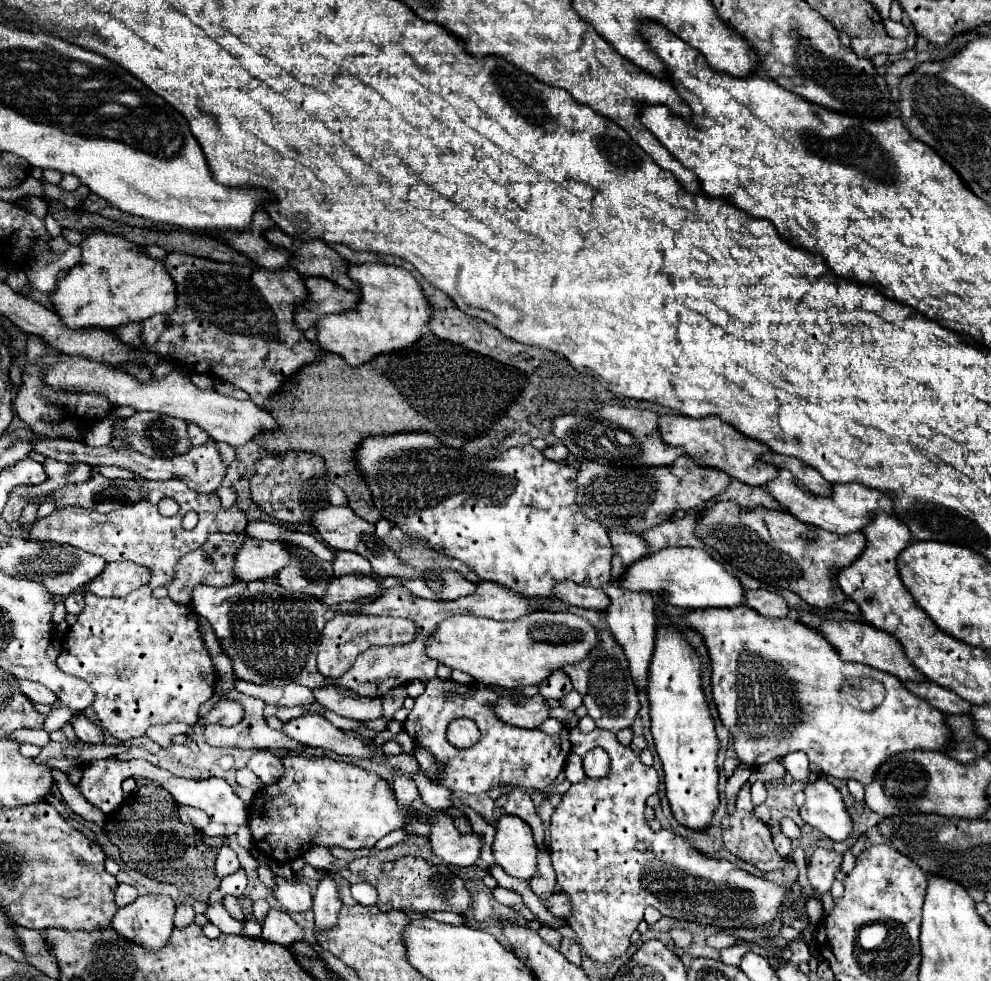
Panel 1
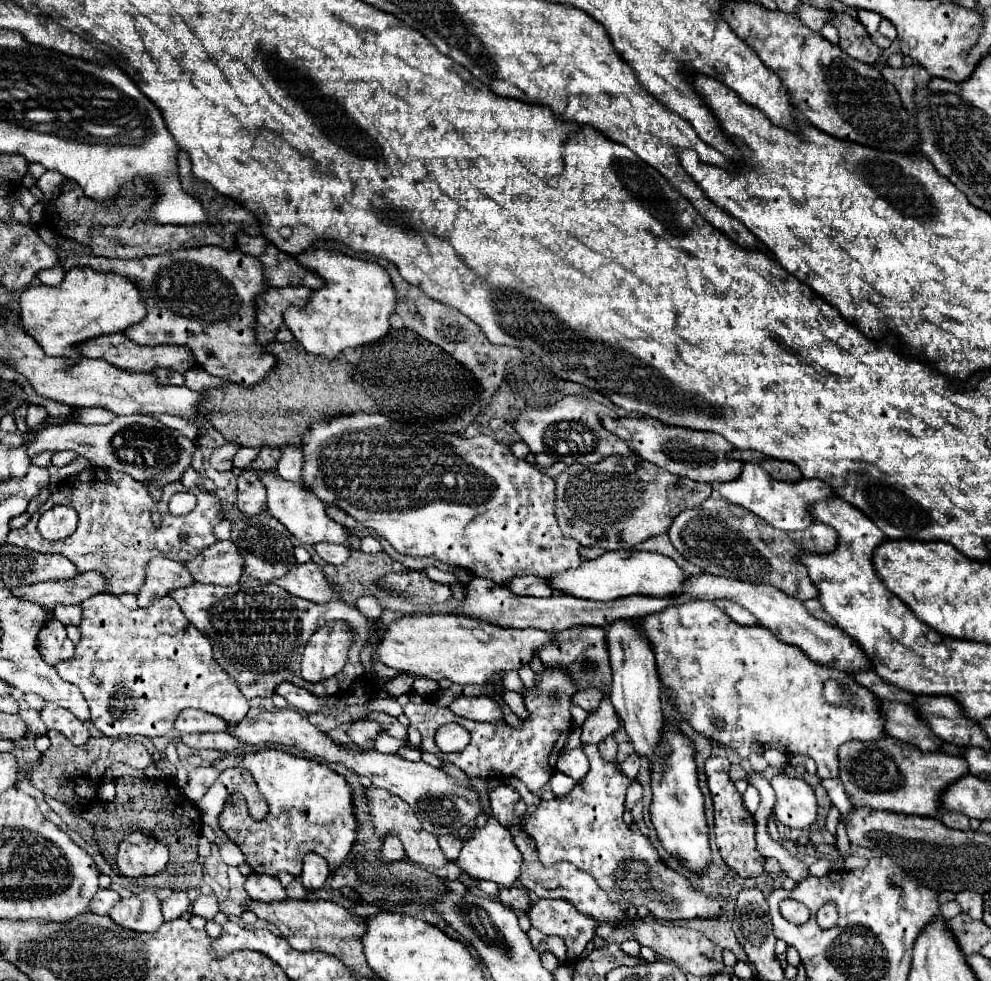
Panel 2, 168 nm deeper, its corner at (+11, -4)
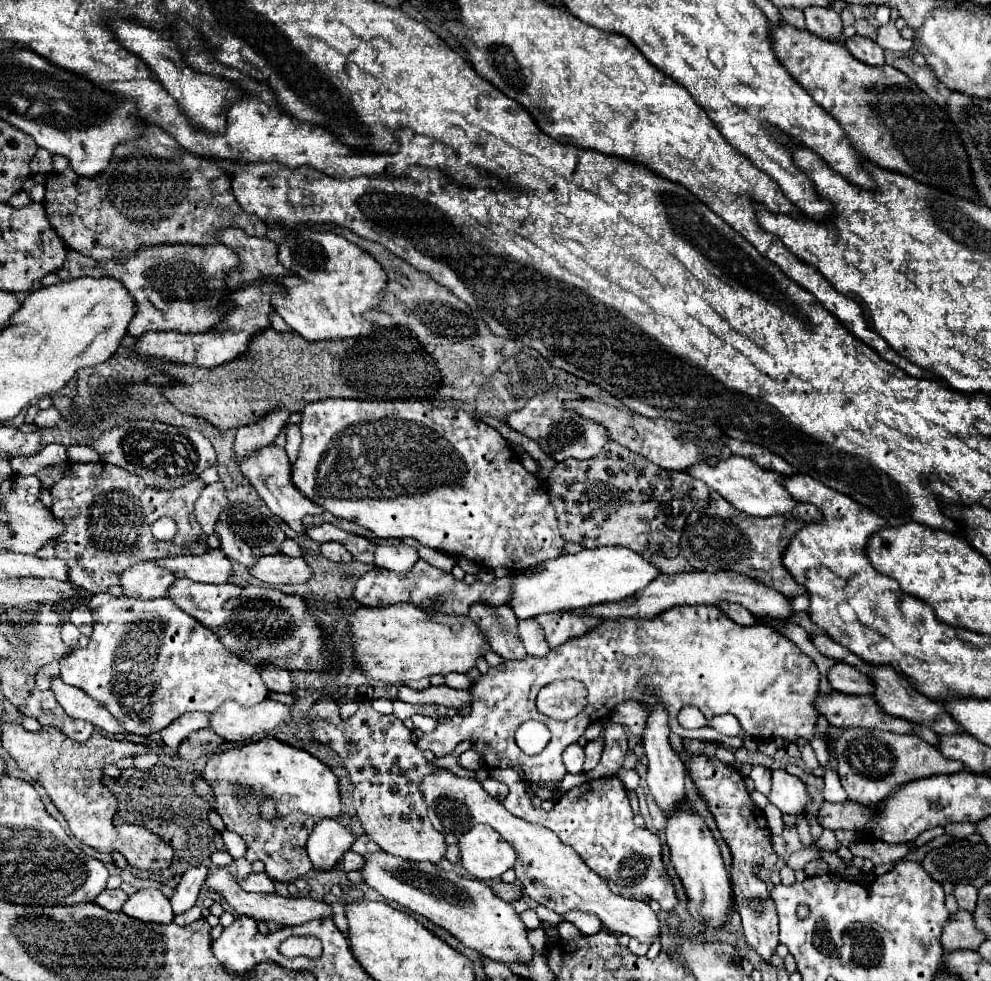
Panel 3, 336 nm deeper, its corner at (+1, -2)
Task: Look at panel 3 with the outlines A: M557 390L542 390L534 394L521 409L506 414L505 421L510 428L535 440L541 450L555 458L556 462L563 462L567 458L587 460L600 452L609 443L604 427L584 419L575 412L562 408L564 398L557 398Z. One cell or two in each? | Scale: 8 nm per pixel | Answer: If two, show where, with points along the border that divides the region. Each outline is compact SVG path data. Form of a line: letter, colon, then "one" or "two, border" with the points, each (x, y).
A: one

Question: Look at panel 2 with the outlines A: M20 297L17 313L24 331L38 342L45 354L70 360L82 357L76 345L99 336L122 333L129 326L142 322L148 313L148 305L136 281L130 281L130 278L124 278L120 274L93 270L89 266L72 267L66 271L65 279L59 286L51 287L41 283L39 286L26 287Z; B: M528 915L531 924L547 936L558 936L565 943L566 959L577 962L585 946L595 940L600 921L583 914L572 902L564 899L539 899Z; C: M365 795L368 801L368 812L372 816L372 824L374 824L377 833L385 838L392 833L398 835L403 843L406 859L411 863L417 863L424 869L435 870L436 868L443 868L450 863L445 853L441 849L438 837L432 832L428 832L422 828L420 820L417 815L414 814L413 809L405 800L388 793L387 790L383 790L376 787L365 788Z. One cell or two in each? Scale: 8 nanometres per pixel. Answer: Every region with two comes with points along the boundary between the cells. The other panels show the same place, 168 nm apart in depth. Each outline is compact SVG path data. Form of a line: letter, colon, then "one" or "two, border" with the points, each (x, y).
A: one
B: one
C: one

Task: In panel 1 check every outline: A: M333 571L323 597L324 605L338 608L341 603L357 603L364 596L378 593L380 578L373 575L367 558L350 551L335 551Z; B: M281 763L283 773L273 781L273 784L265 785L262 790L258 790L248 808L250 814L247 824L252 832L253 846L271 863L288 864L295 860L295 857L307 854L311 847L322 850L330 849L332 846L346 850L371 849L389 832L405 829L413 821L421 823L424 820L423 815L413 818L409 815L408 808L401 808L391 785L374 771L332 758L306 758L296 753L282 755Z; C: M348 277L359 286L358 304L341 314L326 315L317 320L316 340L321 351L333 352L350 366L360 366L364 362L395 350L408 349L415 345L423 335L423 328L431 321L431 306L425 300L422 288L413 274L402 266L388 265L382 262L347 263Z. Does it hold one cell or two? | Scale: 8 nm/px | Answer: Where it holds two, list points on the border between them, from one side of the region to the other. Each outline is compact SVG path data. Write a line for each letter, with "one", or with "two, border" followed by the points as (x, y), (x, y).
A: two, border (332, 574), (359, 572), (372, 575)
B: one
C: one

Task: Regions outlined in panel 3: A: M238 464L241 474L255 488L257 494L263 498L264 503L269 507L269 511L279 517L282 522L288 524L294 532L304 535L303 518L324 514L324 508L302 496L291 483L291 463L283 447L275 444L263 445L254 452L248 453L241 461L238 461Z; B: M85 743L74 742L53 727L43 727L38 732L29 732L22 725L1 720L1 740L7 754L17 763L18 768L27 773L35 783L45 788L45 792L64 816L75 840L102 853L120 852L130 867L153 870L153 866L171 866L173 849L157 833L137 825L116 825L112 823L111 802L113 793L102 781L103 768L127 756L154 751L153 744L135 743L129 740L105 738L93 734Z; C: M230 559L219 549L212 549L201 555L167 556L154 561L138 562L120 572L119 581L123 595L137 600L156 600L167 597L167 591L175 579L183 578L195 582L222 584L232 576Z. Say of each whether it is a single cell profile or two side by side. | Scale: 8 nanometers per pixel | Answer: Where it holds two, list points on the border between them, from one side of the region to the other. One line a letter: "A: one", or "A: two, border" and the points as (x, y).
A: one
B: one
C: two, border (155, 560), (158, 565), (169, 571), (176, 578)

